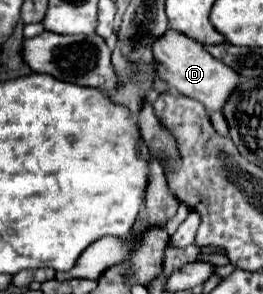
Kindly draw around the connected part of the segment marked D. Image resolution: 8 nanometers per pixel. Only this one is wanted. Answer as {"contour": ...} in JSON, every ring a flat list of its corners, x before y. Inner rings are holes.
{"contour":[[169,29,157,43,155,43,155,59,157,59,157,73,163,81,169,83,171,89,203,103,207,109,217,111,221,109,227,99,231,97,231,93,239,87,241,77,239,73,235,73,235,69,227,67,223,61,215,59,209,51,205,51,205,47,201,43,197,43,195,39,189,39,183,33,177,33,173,29]]}

